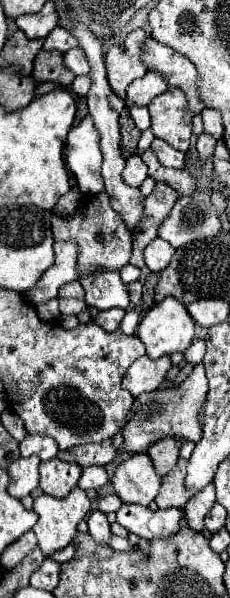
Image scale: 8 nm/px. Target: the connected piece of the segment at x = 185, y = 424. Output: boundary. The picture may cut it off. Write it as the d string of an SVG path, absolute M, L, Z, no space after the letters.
M193 340L193 344L185 350L185 360L189 364L197 364L193 368L193 372L185 378L183 384L171 388L161 388L161 390L153 390L147 394L141 394L135 398L133 402L133 416L127 422L125 430L123 430L123 438L125 438L125 448L129 452L145 452L151 444L155 444L161 438L173 436L173 438L183 438L183 440L191 440L191 442L199 442L201 440L201 428L199 428L199 408L201 402L207 396L207 376L205 376L205 368L203 364L203 352L205 352L205 342L203 340Z

